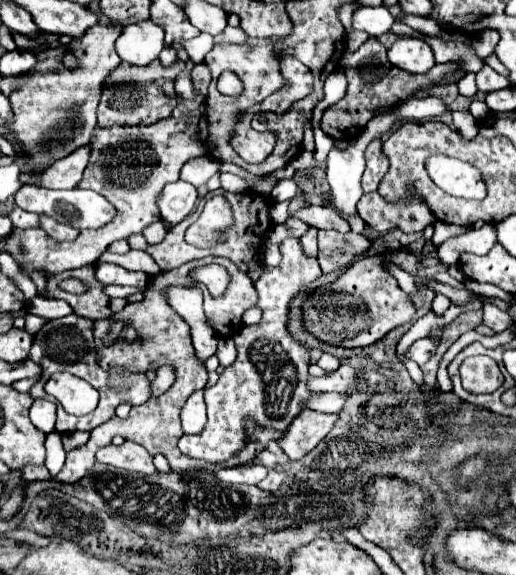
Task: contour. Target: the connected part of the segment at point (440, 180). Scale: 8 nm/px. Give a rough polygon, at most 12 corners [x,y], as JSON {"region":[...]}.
{"region":[[432,156],[430,178],[444,192],[482,192],[474,166]]}

